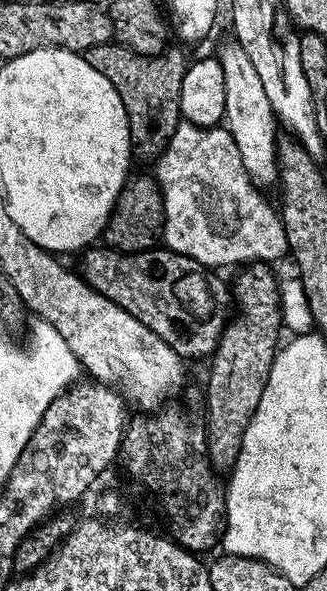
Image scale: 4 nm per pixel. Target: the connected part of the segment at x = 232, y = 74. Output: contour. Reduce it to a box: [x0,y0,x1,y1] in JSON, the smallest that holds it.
[219,41,279,189]

